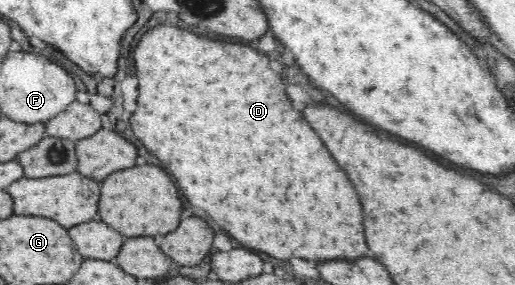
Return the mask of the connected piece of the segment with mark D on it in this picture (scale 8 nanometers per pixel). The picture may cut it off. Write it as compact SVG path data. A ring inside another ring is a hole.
M157 25L149 31L145 31L135 47L135 75L139 79L139 99L137 99L137 111L130 118L131 129L135 137L145 145L149 153L153 153L163 163L167 173L173 175L179 189L191 201L191 205L205 209L205 213L219 223L229 235L233 235L235 241L241 245L263 251L275 259L289 259L289 257L301 257L301 259L315 259L315 261L327 261L327 259L359 259L367 253L365 233L363 233L363 215L361 215L361 203L357 199L357 193L353 191L353 185L349 183L349 177L341 167L337 167L337 161L329 151L325 151L325 145L321 139L317 139L317 133L309 127L305 117L293 109L293 103L285 91L285 83L279 73L271 69L269 57L263 53L251 49L249 45L239 43L225 43L225 41L213 41L209 37L195 35L191 31L183 31L173 25Z

